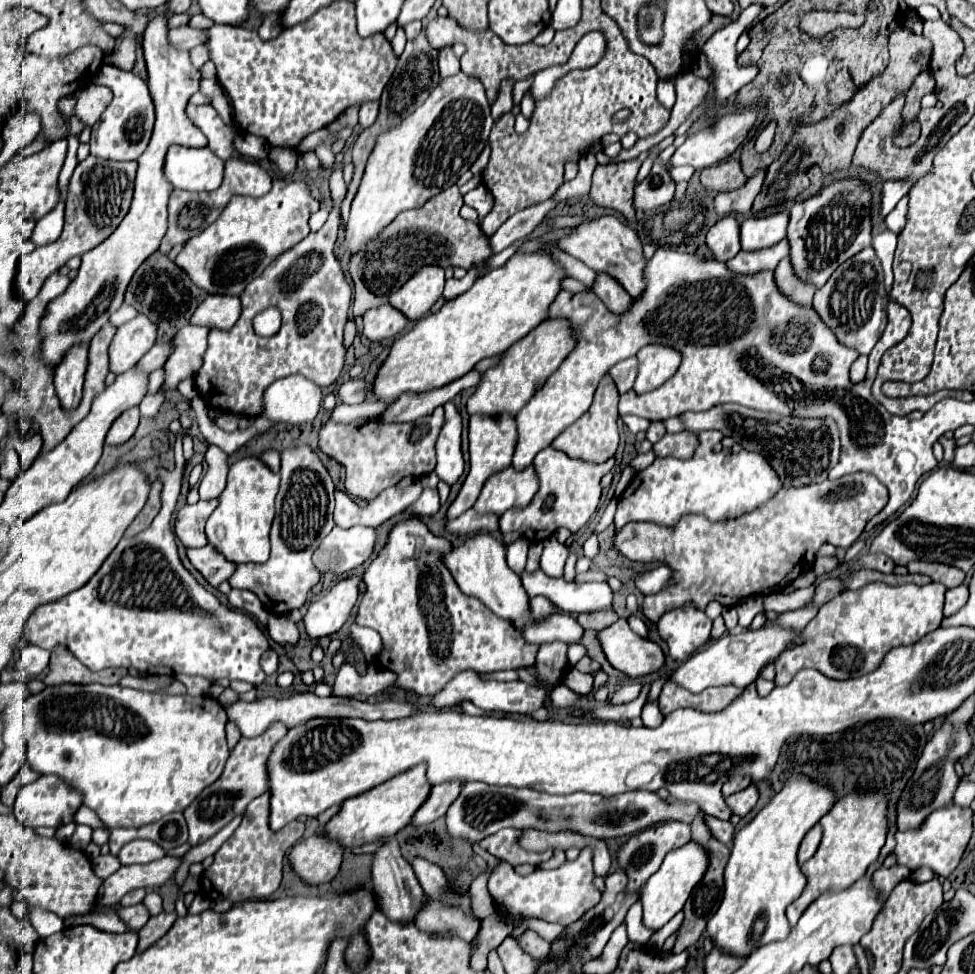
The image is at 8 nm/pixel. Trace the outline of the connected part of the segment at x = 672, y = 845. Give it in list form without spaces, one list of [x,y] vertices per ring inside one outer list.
[[[672,821],[672,823],[662,823],[656,827],[648,827],[636,835],[632,835],[632,839],[628,839],[624,845],[620,845],[616,859],[618,859],[618,867],[624,869],[624,873],[628,875],[628,893],[636,893],[646,879],[662,865],[664,857],[668,851],[678,849],[682,845],[690,843],[690,825],[688,823],[680,823],[680,821]]]

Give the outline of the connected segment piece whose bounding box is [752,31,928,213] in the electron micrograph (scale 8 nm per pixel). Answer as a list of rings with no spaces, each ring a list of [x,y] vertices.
[[[894,31],[890,35],[890,63],[888,63],[886,71],[882,75],[874,77],[868,85],[864,85],[848,103],[844,103],[832,115],[824,117],[822,121],[818,121],[814,125],[800,127],[794,133],[792,141],[786,145],[780,159],[768,167],[764,187],[752,205],[752,213],[760,213],[766,207],[774,207],[784,201],[796,199],[810,185],[806,171],[812,165],[818,165],[824,171],[824,177],[832,175],[836,171],[848,169],[862,131],[872,123],[872,119],[876,119],[876,115],[880,115],[880,111],[888,103],[892,103],[892,99],[896,99],[898,95],[906,95],[914,77],[928,67],[928,63],[924,63],[922,67],[912,63],[912,55],[916,55],[920,51],[928,51],[926,39],[914,35],[912,31]]]

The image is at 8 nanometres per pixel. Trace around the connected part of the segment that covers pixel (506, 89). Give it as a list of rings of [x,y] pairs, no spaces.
[[[504,81],[500,87],[500,95],[496,99],[496,103],[492,105],[492,117],[500,119],[500,115],[512,111],[512,85],[514,81]]]

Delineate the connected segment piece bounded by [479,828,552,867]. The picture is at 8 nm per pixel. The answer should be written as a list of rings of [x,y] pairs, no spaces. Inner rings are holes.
[[[506,828],[490,835],[479,842],[482,849],[486,849],[490,855],[508,861],[510,865],[522,865],[522,863],[530,863],[530,865],[540,865],[542,861],[548,861],[552,857],[552,851],[544,851],[544,853],[530,853],[524,851],[518,845],[518,835],[520,830]]]

